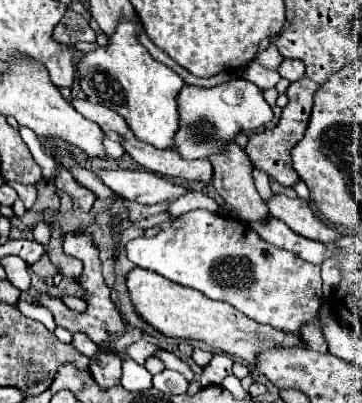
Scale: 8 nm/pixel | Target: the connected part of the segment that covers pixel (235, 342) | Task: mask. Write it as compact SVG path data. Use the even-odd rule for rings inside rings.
M139 267L133 269L129 273L127 287L131 291L131 301L135 303L137 313L155 329L159 329L163 335L173 339L183 339L183 341L203 341L211 347L217 347L229 355L243 359L249 365L257 365L257 355L263 349L305 347L299 333L279 331L271 325L257 323L245 317L243 313L239 313L235 307L231 307L225 301L209 299L197 289L171 283L169 279L163 279L161 275L155 275L147 269L139 269Z

